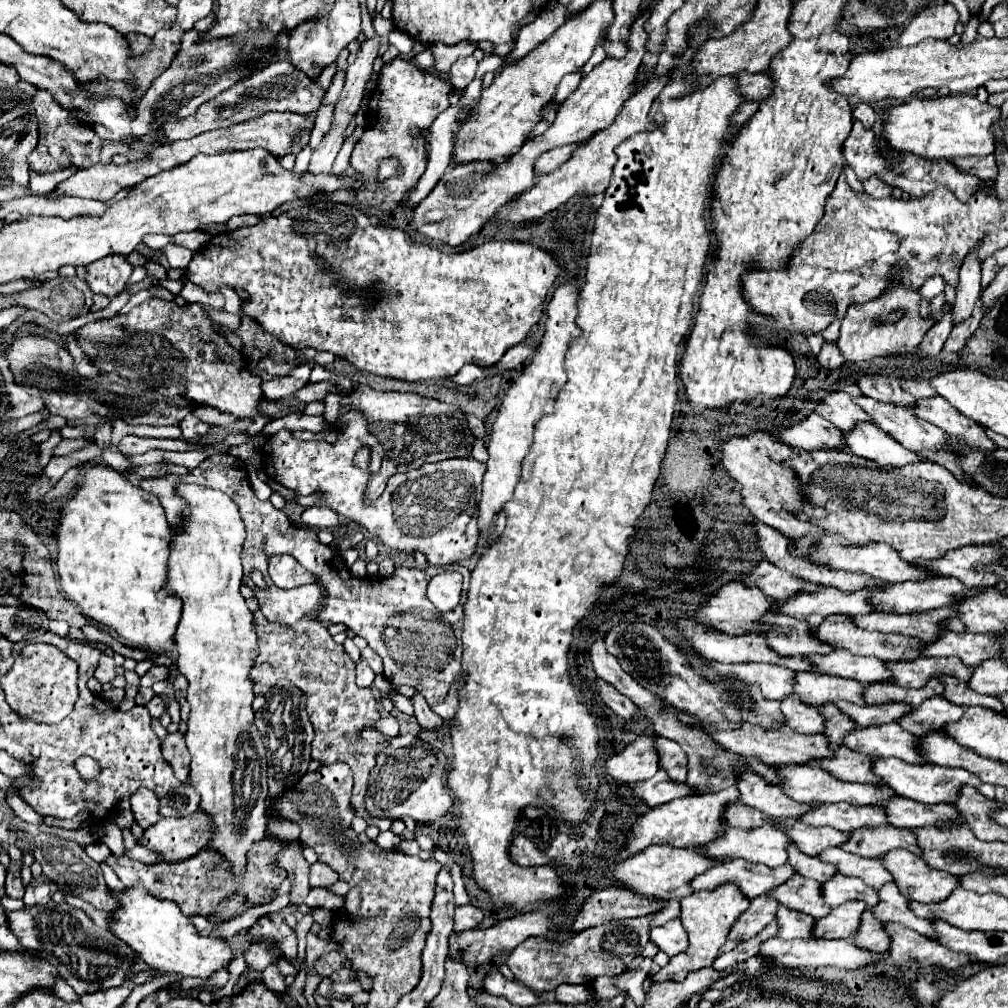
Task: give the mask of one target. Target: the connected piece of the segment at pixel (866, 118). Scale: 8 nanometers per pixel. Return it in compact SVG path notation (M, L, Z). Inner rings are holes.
M858 104L856 108L854 108L854 118L856 120L860 120L866 128L874 128L874 122L876 122L876 110L870 106L870 104Z

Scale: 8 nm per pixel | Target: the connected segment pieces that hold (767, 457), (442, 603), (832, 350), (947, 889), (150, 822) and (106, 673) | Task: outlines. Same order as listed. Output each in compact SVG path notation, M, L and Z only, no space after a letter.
M752 432L748 436L730 436L720 442L718 452L718 464L728 472L730 478L734 478L742 486L742 502L744 506L764 524L776 528L784 536L800 538L802 534L820 534L816 526L802 524L794 518L792 508L800 504L802 498L798 498L798 478L790 468L784 468L782 462L788 458L794 458L798 450L774 440L766 438L764 432Z
M442 572L434 576L428 584L428 598L442 614L454 610L460 604L460 596L462 596L460 572Z
M824 342L822 350L818 354L818 360L824 368L830 368L830 370L842 366L842 352L838 350L838 344L836 342Z
M892 850L884 858L884 866L908 900L940 902L958 886L956 876L928 868L920 856L910 854L908 850Z
M140 788L130 798L130 804L132 804L132 812L136 816L136 822L142 828L154 826L154 822L162 820L162 814L158 814L158 798L154 796L154 792L150 792L146 788Z
M102 656L100 662L98 662L98 668L96 668L96 674L94 674L102 684L106 682L112 682L116 678L116 664L112 658L108 656Z

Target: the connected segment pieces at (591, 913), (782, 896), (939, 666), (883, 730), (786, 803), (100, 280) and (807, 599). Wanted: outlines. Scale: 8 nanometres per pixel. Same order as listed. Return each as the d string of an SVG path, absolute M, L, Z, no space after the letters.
M622 888L598 890L582 902L582 906L574 918L572 930L580 932L580 930L600 926L600 924L612 922L612 920L646 916L650 912L656 912L660 906L662 906L660 900L640 898L630 890L622 890Z
M794 874L782 886L776 886L772 892L766 892L766 896L776 898L780 904L784 904L792 910L800 910L814 918L822 918L830 912L830 906L826 906L822 902L820 890L822 890L822 884L818 884L810 878L804 878L800 874Z
M956 656L948 658L916 658L914 662L886 662L890 674L894 674L894 682L906 688L920 688L934 674L956 676L960 680L968 680L972 668L964 666Z
M896 722L850 730L850 734L844 738L844 744L850 750L866 756L896 756L912 764L924 764L924 760L914 750L914 734L902 730Z
M742 774L742 778L736 782L736 788L742 804L762 810L774 818L796 818L808 810L808 804L794 802L780 790L780 786L766 786L758 774Z
M112 254L112 256L100 258L98 262L92 262L92 266L88 266L86 270L88 270L86 282L92 292L116 296L126 286L132 274L132 264L128 262L126 256Z
M818 586L814 594L794 594L786 602L774 604L774 614L788 614L810 626L818 626L830 614L868 614L874 608L866 604L868 594L864 590L844 592L836 586Z

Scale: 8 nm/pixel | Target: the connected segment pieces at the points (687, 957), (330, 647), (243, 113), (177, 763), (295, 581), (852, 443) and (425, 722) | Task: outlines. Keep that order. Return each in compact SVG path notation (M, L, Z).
M724 884L718 886L716 890L700 890L694 892L686 898L680 900L682 904L682 924L688 932L688 948L682 954L676 954L670 958L670 962L658 972L654 974L654 982L682 982L682 978L686 978L688 972L692 970L700 970L702 966L712 966L712 962L718 956L718 950L724 946L726 936L734 924L734 920L748 908L748 898L734 886L734 884Z
M300 620L296 626L286 626L286 624L272 624L272 634L262 634L260 636L260 646L258 646L258 658L256 666L252 668L252 678L254 678L254 692L256 694L266 694L278 680L288 680L294 686L300 686L300 690L308 698L308 716L310 722L314 724L314 740L312 740L312 760L320 764L330 764L330 762L346 762L352 768L354 774L354 790L352 790L352 804L358 812L358 816L372 820L372 816L364 808L364 796L368 788L368 774L376 766L376 756L382 752L382 748L388 746L390 738L384 736L378 728L376 722L382 718L378 710L378 702L374 698L372 688L360 688L354 682L354 662L352 658L344 652L342 644L336 644L330 636L330 632L324 626L318 626L316 620Z
M272 62L264 70L254 72L250 78L240 80L226 92L204 102L194 114L190 114L174 124L166 124L164 134L168 136L170 142L176 142L176 140L184 140L184 138L194 138L194 136L214 130L214 128L228 128L238 122L246 122L246 118L258 118L258 114L266 114L270 110L274 110L274 112L294 110L298 114L306 114L320 106L322 96L324 96L324 90L320 86L316 86L314 82L310 82L310 78L306 74L302 74L302 70L298 70L296 66L290 66L290 62Z
M168 734L168 738L162 742L162 752L166 762L174 768L174 774L180 782L188 780L190 770L190 754L186 754L186 744L182 734Z
M282 554L282 556L272 556L270 558L270 578L278 588L296 588L308 582L318 582L317 576L310 574L306 568L302 568L290 554Z
M858 422L850 434L846 434L846 446L852 454L870 458L878 462L882 468L886 466L904 466L918 462L920 458L882 432L872 422Z
M420 692L414 694L410 700L412 700L412 706L414 706L414 716L416 716L416 720L420 722L422 728L436 728L436 726L442 724L442 718L438 718L438 714L434 714L434 712L428 708L428 704L426 704L426 700L422 698Z

